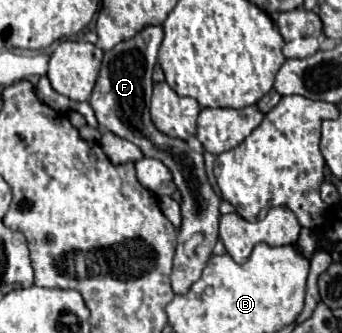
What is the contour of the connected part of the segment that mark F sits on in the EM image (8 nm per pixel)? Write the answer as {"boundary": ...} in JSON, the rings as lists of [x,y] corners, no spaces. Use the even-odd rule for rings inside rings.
{"boundary":[[[148,25],[142,31],[138,31],[132,39],[118,43],[110,51],[104,51],[102,69],[100,69],[98,81],[94,85],[90,105],[96,113],[100,127],[132,141],[134,145],[138,145],[142,149],[142,153],[146,157],[160,159],[174,173],[174,183],[178,185],[178,191],[182,193],[182,205],[180,205],[182,207],[182,227],[178,231],[178,249],[174,255],[174,271],[170,275],[170,283],[172,283],[172,289],[176,295],[184,295],[192,287],[192,283],[196,283],[200,279],[202,269],[206,267],[206,263],[212,255],[212,247],[218,241],[220,199],[208,183],[202,153],[192,151],[188,147],[188,143],[182,139],[174,139],[174,137],[160,133],[150,119],[148,107],[150,107],[150,95],[152,95],[152,69],[156,65],[160,43],[162,43],[162,27]],[[198,231],[204,231],[204,235],[206,235],[204,245],[196,251],[194,257],[186,257],[182,245]]]}

